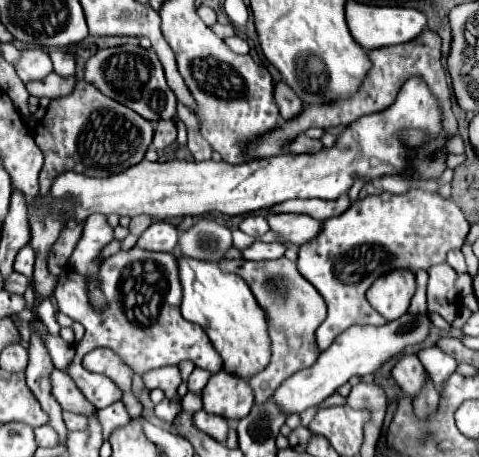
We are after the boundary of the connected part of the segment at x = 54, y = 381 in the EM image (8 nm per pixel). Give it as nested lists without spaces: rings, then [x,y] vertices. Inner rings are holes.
[[[51,370],[51,394],[63,410],[77,414],[95,412],[95,406],[85,400],[83,392],[79,392],[79,388],[75,388],[75,382],[61,370]]]

